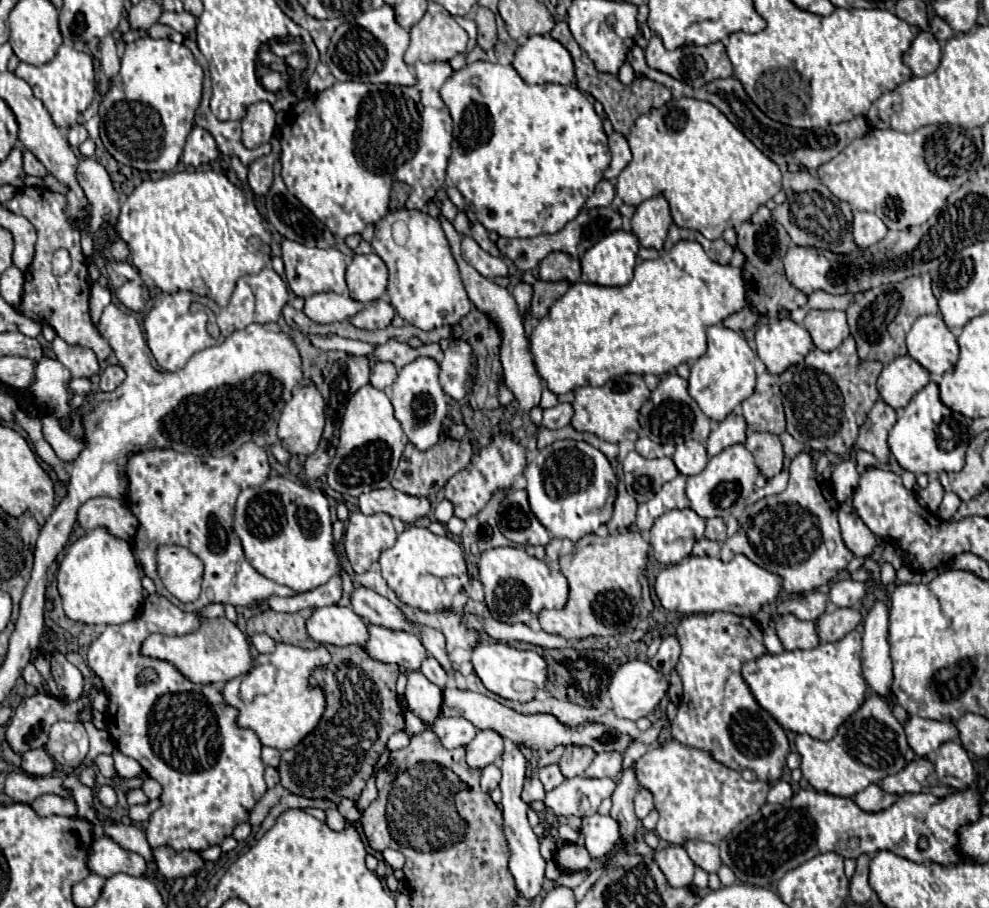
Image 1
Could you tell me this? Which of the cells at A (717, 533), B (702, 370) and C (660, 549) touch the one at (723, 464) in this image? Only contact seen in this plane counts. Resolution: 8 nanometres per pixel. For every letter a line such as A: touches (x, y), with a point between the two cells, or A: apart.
A: touches (715, 516)
B: apart
C: touches (697, 513)

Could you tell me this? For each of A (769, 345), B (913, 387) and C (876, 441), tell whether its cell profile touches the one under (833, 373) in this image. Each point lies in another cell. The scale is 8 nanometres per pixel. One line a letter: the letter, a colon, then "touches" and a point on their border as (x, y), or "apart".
A: touches (787, 369)
B: touches (876, 382)
C: touches (863, 423)

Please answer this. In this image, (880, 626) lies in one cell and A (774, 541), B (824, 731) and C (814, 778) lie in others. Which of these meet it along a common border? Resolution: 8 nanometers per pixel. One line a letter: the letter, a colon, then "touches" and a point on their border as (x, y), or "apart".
A: apart
B: touches (861, 662)
C: touches (877, 695)

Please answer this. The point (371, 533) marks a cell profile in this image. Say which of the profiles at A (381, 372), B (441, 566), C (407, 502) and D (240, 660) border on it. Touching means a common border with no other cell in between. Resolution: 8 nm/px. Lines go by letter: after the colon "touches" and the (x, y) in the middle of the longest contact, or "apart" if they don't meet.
A: apart
B: touches (387, 548)
C: touches (375, 513)
D: apart

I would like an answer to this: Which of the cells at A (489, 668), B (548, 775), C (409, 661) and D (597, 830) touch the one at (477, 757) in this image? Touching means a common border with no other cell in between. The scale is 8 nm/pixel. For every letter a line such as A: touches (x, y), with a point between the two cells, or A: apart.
A: apart
B: apart
C: apart
D: apart

